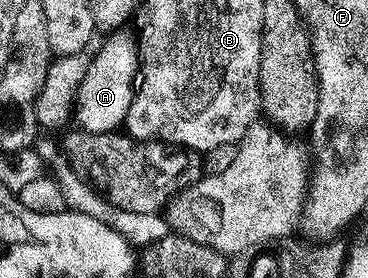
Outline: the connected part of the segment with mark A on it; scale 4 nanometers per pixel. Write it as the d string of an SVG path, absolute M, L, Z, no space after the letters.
M110 40L94 57L89 57L85 65L82 81L72 103L72 119L79 124L83 133L94 135L101 132L113 132L118 123L125 121L130 112L130 103L134 100L135 89L132 85L140 68L140 60L126 44Z

